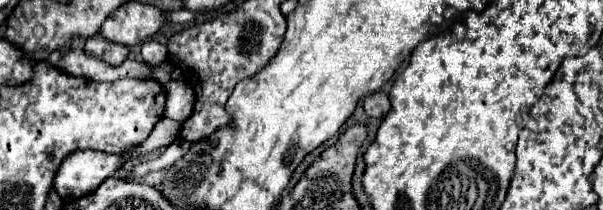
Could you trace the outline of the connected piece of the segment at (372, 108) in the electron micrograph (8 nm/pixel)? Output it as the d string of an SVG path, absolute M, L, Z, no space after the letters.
M375 92L375 94L369 94L369 96L363 100L363 108L365 108L365 112L367 112L369 116L383 118L383 116L389 112L391 104L389 104L387 94L383 94L383 92Z

